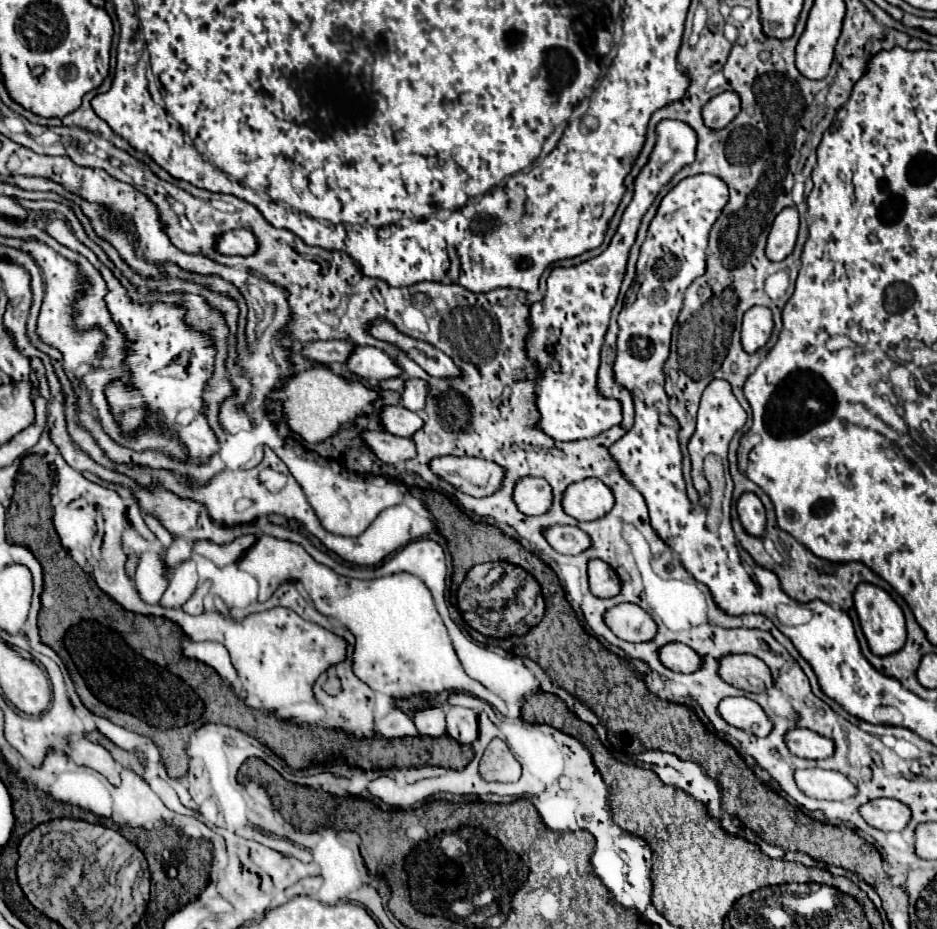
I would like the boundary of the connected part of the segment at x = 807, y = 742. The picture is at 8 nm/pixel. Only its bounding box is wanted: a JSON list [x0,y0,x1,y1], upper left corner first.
[787,728,835,758]

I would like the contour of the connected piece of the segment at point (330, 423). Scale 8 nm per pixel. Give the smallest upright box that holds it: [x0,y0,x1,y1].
[283,366,379,442]

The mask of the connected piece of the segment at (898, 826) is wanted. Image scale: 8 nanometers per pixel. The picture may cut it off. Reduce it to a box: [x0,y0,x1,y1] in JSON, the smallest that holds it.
[859,798,911,832]

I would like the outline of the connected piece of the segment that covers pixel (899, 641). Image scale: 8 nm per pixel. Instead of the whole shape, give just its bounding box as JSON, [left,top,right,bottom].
[853,582,905,656]

